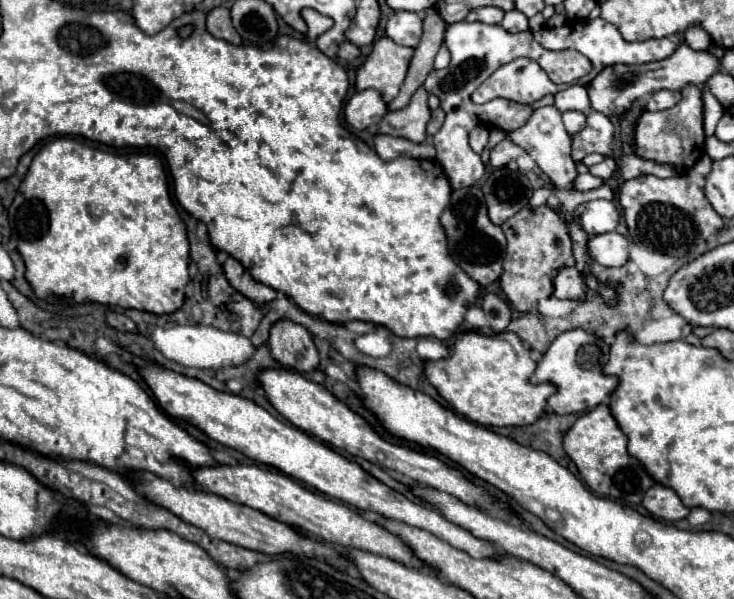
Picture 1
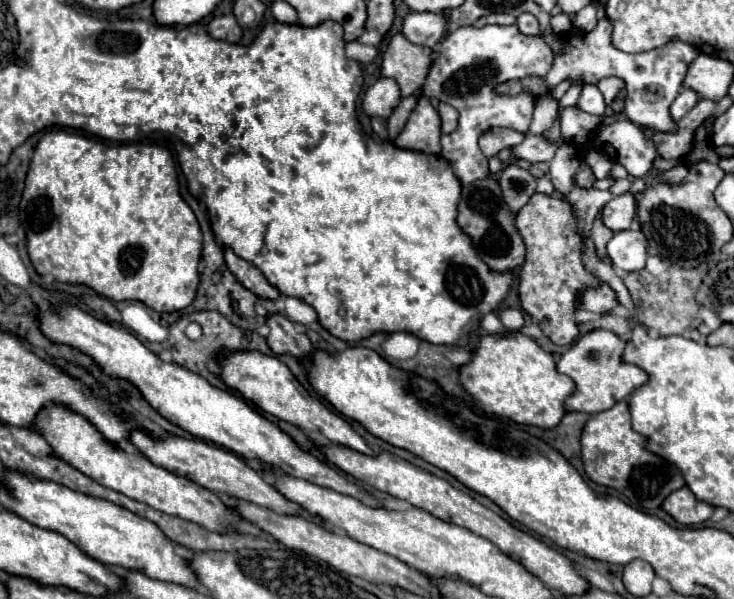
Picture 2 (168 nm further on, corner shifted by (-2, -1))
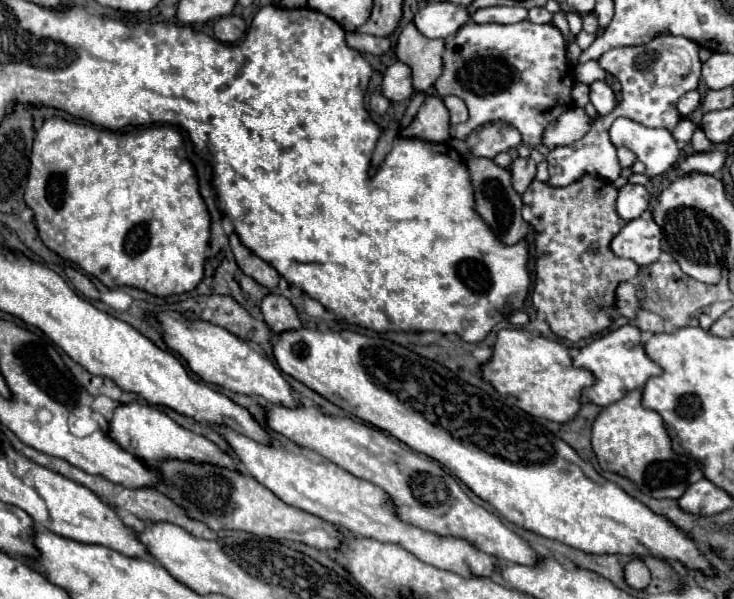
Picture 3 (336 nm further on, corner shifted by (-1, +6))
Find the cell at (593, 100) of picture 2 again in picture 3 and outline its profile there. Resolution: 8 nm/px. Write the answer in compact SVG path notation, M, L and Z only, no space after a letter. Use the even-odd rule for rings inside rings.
M593 82L591 86L589 86L589 100L591 100L591 104L595 106L595 110L603 116L603 114L609 114L613 108L615 108L615 94L613 94L613 90L605 84L605 82Z

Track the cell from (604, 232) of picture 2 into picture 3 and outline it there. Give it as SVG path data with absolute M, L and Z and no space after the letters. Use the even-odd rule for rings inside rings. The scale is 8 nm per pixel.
M585 176L567 188L553 188L551 184L533 180L523 198L523 220L535 230L535 288L531 292L531 302L537 310L545 314L545 320L553 334L563 340L579 342L601 330L605 330L615 312L615 288L619 282L637 276L639 266L631 260L619 258L611 252L609 244L625 226L625 222L615 212L617 190L609 182L595 176Z

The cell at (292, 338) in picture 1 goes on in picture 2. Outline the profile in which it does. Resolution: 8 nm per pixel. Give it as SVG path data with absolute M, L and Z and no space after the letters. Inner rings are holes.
M274 313L274 315L268 315L266 319L266 325L270 327L270 333L266 337L270 349L276 353L276 355L284 355L284 353L292 353L296 355L298 359L306 357L312 353L312 343L306 335L298 333L294 323L280 315L280 313Z

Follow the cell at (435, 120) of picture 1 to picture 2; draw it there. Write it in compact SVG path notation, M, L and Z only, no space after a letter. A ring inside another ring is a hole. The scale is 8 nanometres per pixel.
M440 103L438 113L442 117L442 133L452 133L458 127L458 111L448 103Z

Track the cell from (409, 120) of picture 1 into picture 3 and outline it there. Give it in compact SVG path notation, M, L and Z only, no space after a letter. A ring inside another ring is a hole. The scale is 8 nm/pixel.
M427 96L425 102L421 104L419 112L411 120L411 124L401 128L399 134L405 136L405 138L419 138L419 140L425 140L425 142L443 142L443 140L449 142L449 112L447 112L443 100L439 96Z

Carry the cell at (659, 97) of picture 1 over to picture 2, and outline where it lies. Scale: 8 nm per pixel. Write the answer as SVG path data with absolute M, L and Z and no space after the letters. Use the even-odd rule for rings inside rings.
M684 87L684 89L680 91L680 95L676 97L676 101L672 103L672 107L670 107L672 119L674 119L674 121L680 121L680 119L682 119L682 117L684 117L696 103L698 103L698 95L696 95L696 91Z

